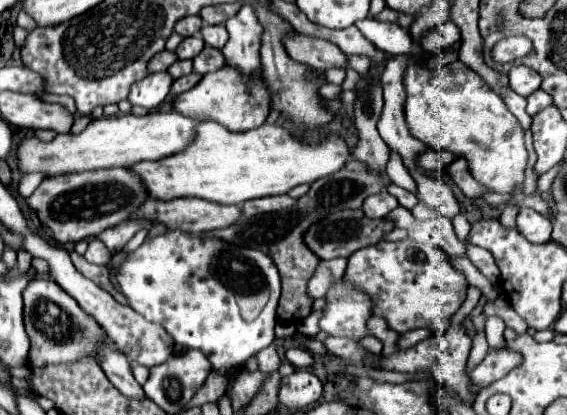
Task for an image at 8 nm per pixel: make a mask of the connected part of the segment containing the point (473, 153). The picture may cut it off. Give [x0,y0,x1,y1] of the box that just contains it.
[404,60,528,194]

